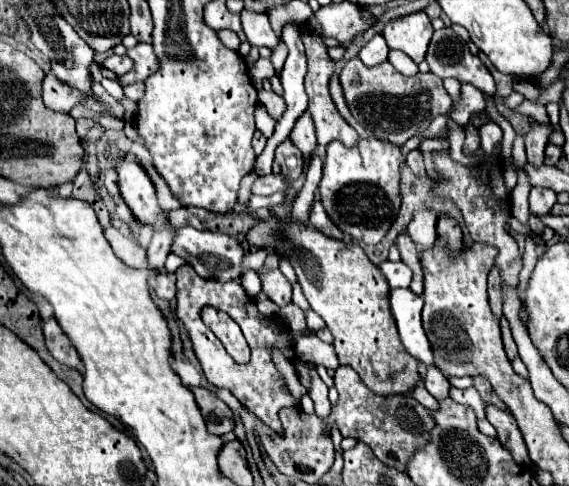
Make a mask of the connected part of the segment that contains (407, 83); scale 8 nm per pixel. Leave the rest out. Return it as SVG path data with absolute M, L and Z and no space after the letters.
M358 56L350 58L340 74L340 84L350 114L358 124L376 138L396 146L402 146L408 138L426 130L438 114L448 112L452 106L452 98L436 74L418 72L416 76L402 76L390 62L368 68Z

